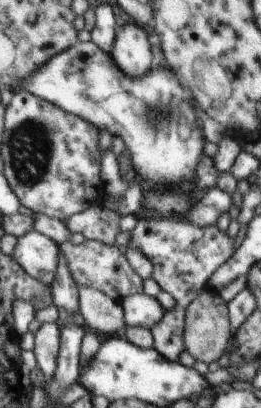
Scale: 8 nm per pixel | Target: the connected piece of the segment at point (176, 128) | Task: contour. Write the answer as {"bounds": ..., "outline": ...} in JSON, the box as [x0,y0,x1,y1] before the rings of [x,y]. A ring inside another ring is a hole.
{"bounds":[16,40,205,186],"outline":[[[92,40],[80,42],[71,49],[56,54],[47,64],[37,69],[31,77],[20,82],[16,89],[25,89],[39,98],[48,100],[69,114],[77,115],[93,123],[100,131],[109,131],[114,137],[126,142],[131,150],[135,170],[141,178],[155,186],[191,182],[199,168],[201,156],[205,152],[205,136],[195,114],[195,96],[186,83],[177,78],[170,67],[158,66],[151,69],[144,77],[128,77],[116,60],[106,50],[98,47]]]}

